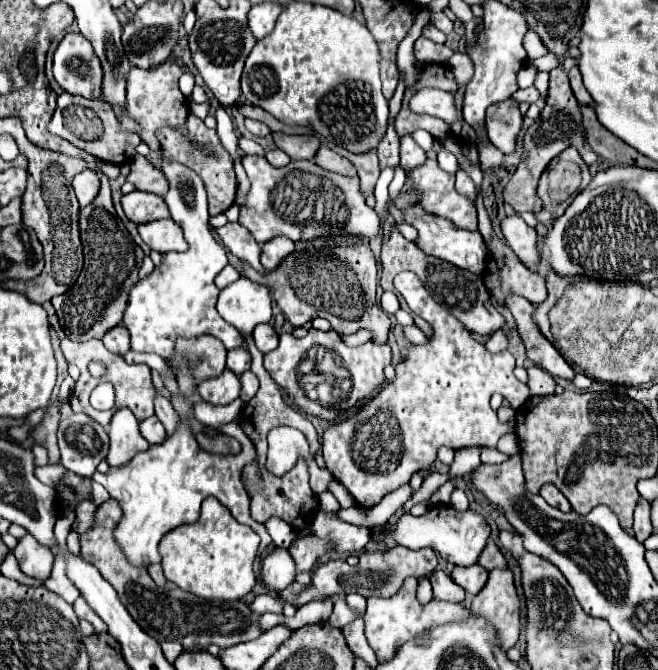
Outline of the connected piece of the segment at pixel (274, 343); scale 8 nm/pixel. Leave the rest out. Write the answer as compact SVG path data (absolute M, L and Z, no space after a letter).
M264 323L254 329L254 341L260 353L270 353L278 347L278 333L270 323Z

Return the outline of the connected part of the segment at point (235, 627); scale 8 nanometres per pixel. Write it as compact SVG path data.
M114 499L102 503L96 509L92 529L80 535L80 553L88 563L96 565L102 577L118 591L118 597L128 613L150 637L154 637L156 641L178 641L184 649L190 651L206 649L212 643L220 649L226 649L230 645L258 639L258 635L262 633L258 627L258 615L250 611L250 605L246 601L206 601L182 589L166 591L152 581L146 569L134 569L126 565L126 557L122 557L122 551L118 549L118 545L114 545L112 539L112 529L114 523L118 523L120 515L122 509L118 509L118 503Z

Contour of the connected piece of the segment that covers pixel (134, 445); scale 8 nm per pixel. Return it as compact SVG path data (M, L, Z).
M120 409L108 427L110 435L110 451L108 451L108 465L120 467L126 465L136 453L146 451L150 445L138 431L138 421L130 413L130 409Z

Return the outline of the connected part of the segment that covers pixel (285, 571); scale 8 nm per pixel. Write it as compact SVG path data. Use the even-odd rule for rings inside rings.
M272 549L262 561L260 581L268 593L280 593L294 581L294 569L294 559L286 549Z

